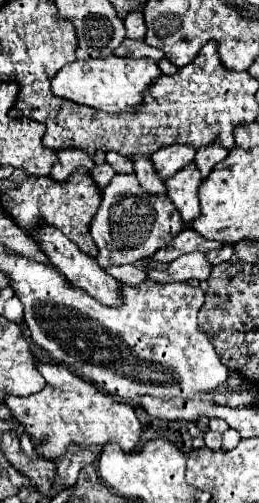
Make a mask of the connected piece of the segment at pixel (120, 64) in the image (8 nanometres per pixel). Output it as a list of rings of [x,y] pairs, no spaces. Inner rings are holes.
[[[109,55],[105,59],[89,59],[89,61],[73,61],[71,65],[63,67],[51,81],[51,89],[57,97],[83,103],[89,107],[95,107],[105,113],[127,113],[127,111],[139,111],[143,107],[143,93],[147,87],[159,79],[161,69],[155,61],[143,57],[117,57]]]

